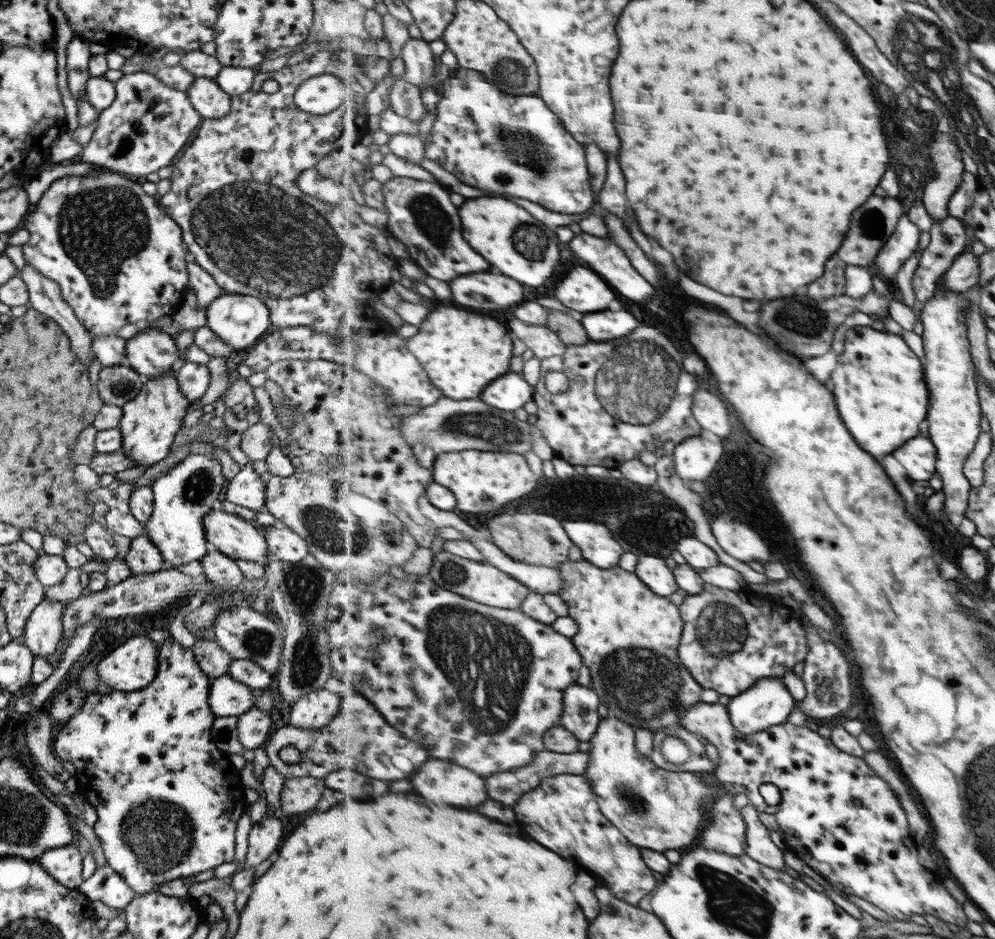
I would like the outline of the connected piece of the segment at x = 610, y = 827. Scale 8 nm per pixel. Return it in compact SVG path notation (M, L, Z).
M558 774L557 776L544 778L535 790L522 795L519 802L513 807L514 811L519 814L519 818L521 818L521 824L531 828L533 834L529 834L529 836L533 836L537 842L547 846L549 850L563 854L563 858L577 860L575 864L581 864L581 868L585 870L589 868L589 872L601 880L602 886L603 884L609 886L609 889L617 898L623 898L623 900L637 906L649 892L653 892L657 888L657 882L659 881L655 879L650 866L647 866L646 859L642 857L641 848L632 843L619 830L619 827L616 827L602 813L593 786L590 786L590 782L585 778L585 775Z

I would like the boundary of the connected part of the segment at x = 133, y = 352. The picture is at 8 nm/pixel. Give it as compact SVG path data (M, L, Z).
M147 327L124 341L124 356L126 364L137 374L146 376L147 379L154 379L167 371L173 371L171 365L177 360L178 355L171 335L161 332L159 329Z

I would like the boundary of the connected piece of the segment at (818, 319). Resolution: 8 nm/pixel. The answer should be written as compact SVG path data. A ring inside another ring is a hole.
M891 286L887 296L881 296L875 289L862 299L851 298L847 295L832 296L829 300L817 302L808 294L797 294L783 300L773 300L767 306L763 306L761 322L759 326L775 340L781 342L783 348L801 359L817 357L827 354L833 348L834 334L844 323L845 319L854 312L861 311L867 314L882 316L889 312L889 304L897 298L898 288Z

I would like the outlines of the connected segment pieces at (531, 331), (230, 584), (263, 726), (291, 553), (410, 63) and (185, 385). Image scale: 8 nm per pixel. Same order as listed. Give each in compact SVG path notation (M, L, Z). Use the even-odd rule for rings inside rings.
M517 318L511 322L511 330L541 360L561 356L567 352L568 345L559 338L558 333L547 326L535 326Z
M206 553L199 561L201 572L212 585L237 594L237 585L244 577L235 565L235 559L222 553Z
M251 707L247 712L237 717L238 741L243 749L257 750L261 744L267 741L267 735L271 726L271 716L268 711Z
M260 526L259 530L263 533L269 554L283 562L294 563L309 554L305 540L301 539L290 528L285 526Z
M411 37L404 44L401 56L406 64L403 78L407 82L417 85L422 90L432 89L431 86L424 88L422 85L435 76L435 64L437 64L433 50L429 46L429 41L423 38Z
M184 361L182 366L174 372L176 383L189 404L203 396L209 384L209 371L205 364L195 364Z

